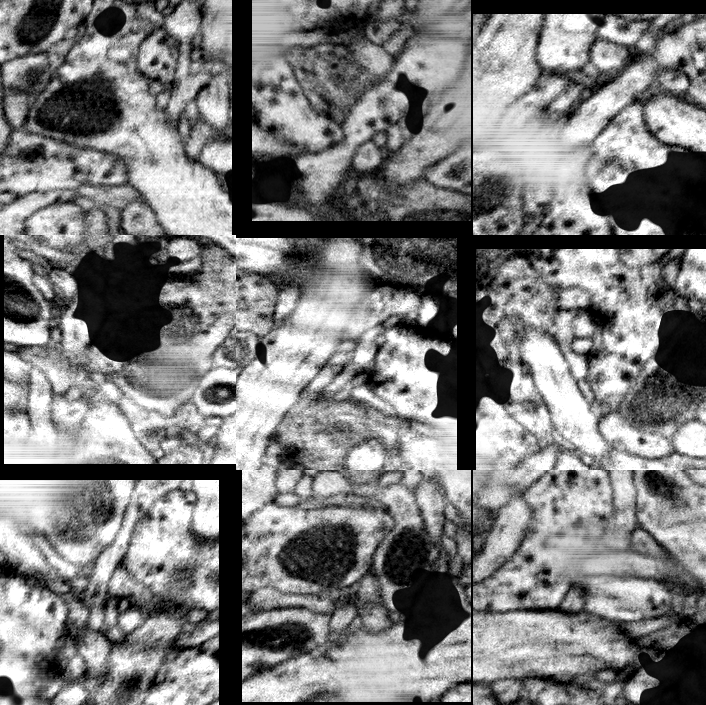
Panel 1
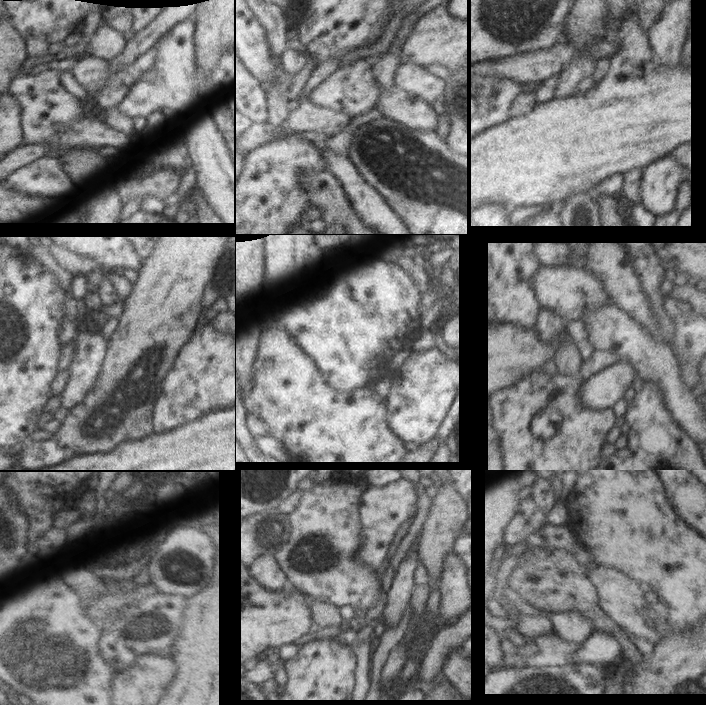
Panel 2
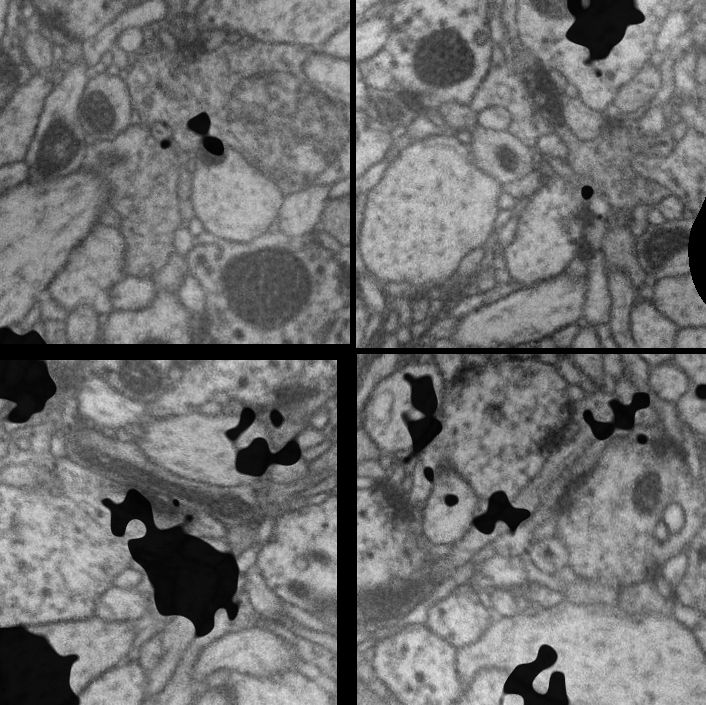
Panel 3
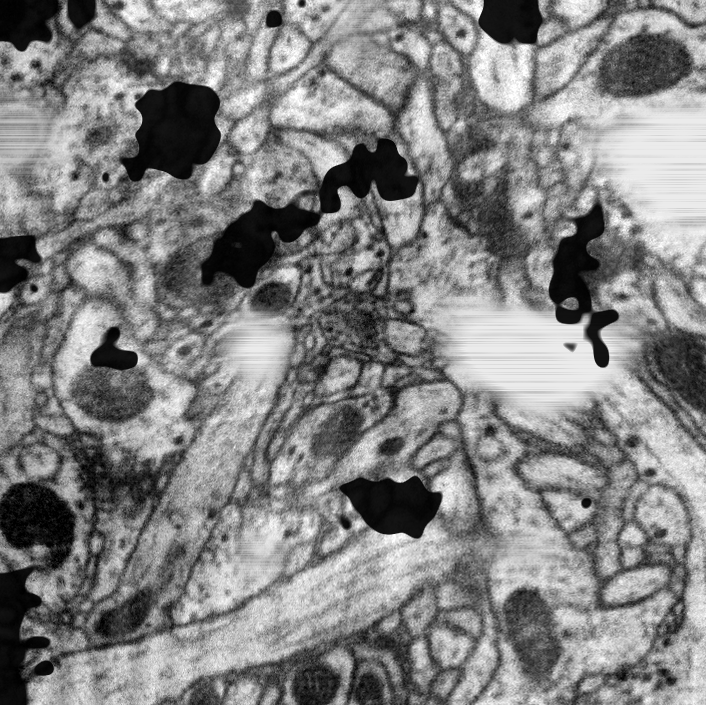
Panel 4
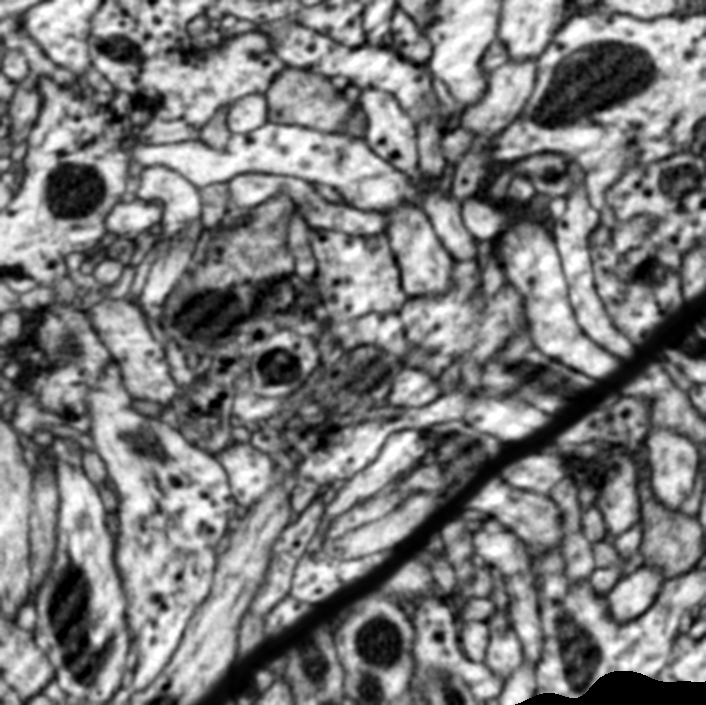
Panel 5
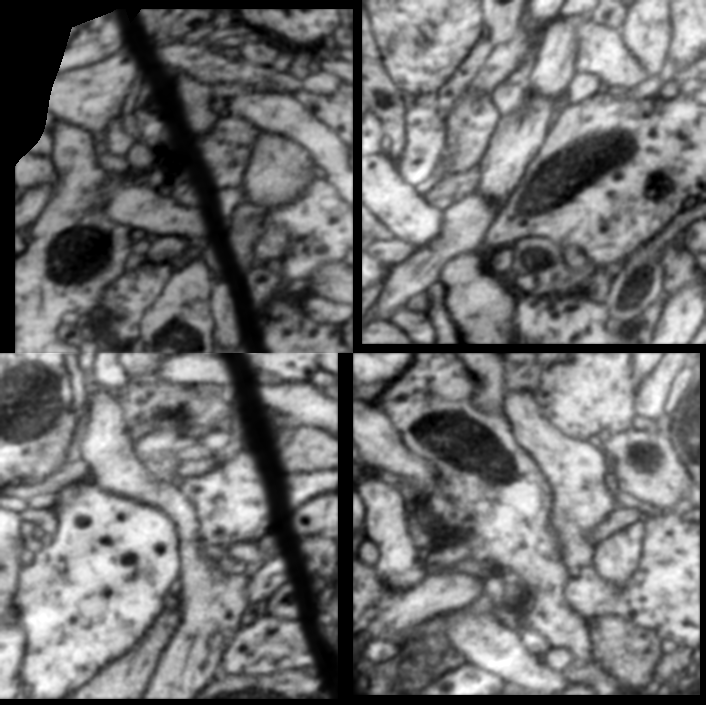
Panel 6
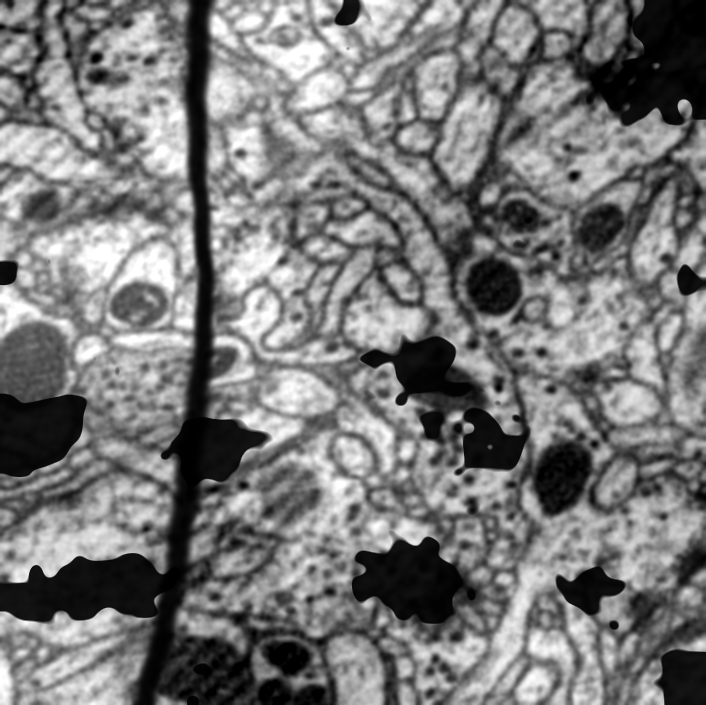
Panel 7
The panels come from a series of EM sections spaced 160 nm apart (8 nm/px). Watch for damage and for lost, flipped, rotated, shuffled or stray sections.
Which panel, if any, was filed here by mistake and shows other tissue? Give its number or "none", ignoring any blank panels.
3

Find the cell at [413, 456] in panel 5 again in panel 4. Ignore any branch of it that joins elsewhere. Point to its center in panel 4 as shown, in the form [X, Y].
[372, 372]

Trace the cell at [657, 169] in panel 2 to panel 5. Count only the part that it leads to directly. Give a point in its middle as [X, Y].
[505, 651]

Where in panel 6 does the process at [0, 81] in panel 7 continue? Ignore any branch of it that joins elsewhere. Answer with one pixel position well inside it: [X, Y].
[21, 418]

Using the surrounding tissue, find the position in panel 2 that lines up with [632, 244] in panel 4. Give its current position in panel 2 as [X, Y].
[335, 38]

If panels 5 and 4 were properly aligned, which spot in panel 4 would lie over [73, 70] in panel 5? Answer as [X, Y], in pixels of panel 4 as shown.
[114, 11]

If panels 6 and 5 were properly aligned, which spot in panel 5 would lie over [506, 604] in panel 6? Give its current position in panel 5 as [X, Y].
[564, 491]

